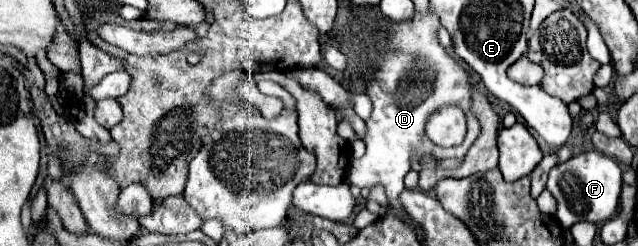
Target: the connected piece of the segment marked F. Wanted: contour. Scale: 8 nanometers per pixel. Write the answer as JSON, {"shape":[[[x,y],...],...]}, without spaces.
{"shape":[[[599,151],[579,153],[579,155],[573,155],[567,163],[551,169],[547,187],[557,199],[557,219],[565,229],[569,229],[577,221],[605,223],[611,217],[615,217],[619,211],[621,169],[615,159]]]}

